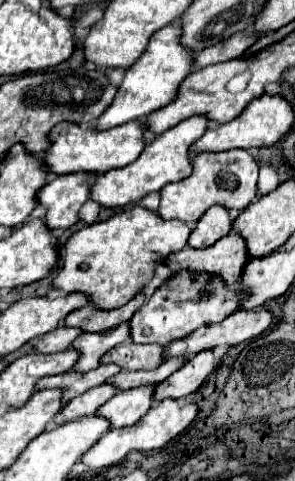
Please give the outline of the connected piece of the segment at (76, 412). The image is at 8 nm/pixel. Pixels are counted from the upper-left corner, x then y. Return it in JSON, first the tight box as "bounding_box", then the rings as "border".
{"bounding_box":[53,384,121,424],"border":[[[101,384],[97,388],[91,388],[87,390],[85,394],[73,398],[65,410],[61,414],[57,414],[57,418],[53,420],[53,424],[65,424],[65,422],[71,422],[71,420],[77,420],[81,416],[89,416],[89,414],[95,414],[107,400],[111,400],[115,394],[119,394],[121,390],[113,384]]]}

